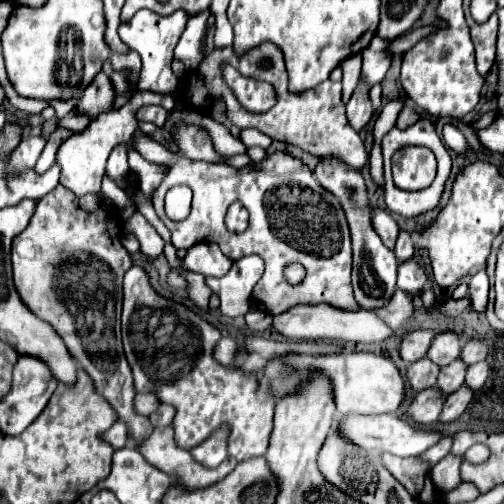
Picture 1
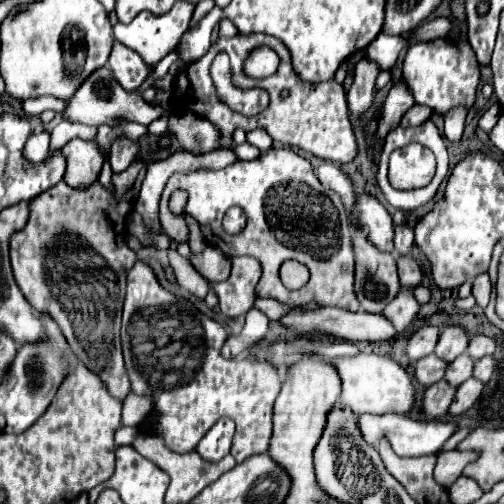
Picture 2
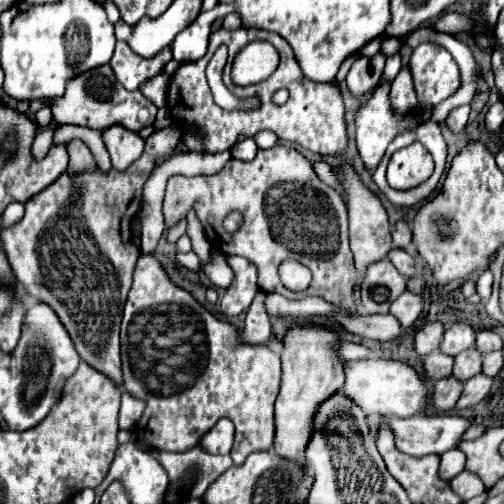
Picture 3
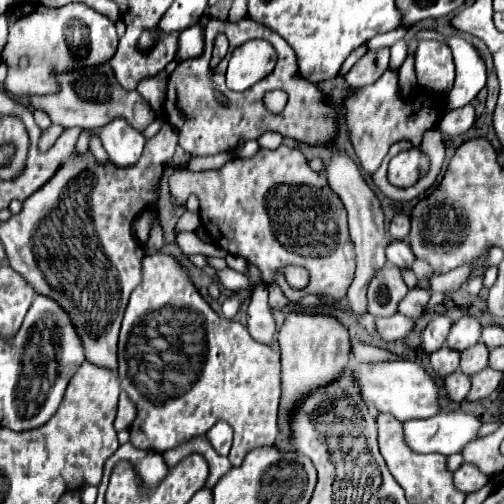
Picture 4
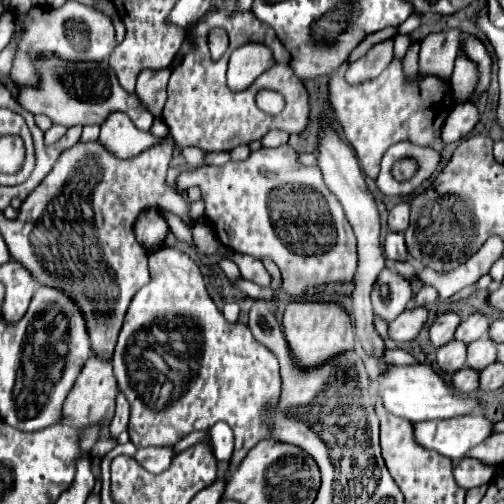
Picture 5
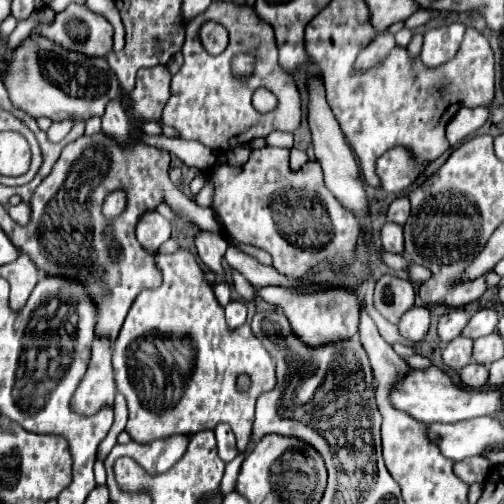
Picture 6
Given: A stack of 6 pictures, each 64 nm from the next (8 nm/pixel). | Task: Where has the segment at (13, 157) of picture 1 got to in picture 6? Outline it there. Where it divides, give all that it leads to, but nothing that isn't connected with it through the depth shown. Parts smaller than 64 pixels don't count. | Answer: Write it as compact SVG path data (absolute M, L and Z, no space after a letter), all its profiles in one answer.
M56 122L56 124L52 124L50 128L48 128L48 140L50 142L60 142L68 132L70 132L70 128L72 128L72 122Z

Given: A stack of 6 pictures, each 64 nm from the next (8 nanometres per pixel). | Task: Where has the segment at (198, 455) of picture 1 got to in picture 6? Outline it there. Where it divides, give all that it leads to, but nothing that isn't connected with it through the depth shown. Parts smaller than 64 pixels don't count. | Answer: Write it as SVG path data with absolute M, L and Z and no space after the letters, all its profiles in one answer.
M218 424L214 428L214 434L216 434L216 448L218 448L218 456L224 460L224 462L230 462L236 458L238 450L236 450L236 438L232 434L232 430L228 428L228 424Z

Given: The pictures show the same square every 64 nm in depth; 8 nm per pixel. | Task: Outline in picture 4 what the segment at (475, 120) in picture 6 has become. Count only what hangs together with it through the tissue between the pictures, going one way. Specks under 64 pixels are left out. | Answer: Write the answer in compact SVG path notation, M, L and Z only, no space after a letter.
M468 104L464 108L458 108L458 110L448 112L440 120L438 130L442 132L444 138L454 138L454 136L462 136L472 124L474 124L474 108Z

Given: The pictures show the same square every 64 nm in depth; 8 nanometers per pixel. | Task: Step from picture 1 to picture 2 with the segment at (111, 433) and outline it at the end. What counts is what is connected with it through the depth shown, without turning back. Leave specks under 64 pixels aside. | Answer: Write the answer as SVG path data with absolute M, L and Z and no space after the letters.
M120 426L120 428L116 430L114 442L116 442L118 446L124 446L124 444L132 444L136 436L138 436L138 430L136 430L136 428L126 428L126 426Z

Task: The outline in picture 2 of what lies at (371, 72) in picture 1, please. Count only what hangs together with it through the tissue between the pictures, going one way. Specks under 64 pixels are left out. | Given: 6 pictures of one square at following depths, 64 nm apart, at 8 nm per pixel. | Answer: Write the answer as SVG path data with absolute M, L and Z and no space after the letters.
M380 32L380 36L376 36L376 40L372 40L372 44L366 48L366 60L374 62L378 66L378 72L390 70L398 52L406 46L404 38L406 36L388 36Z

